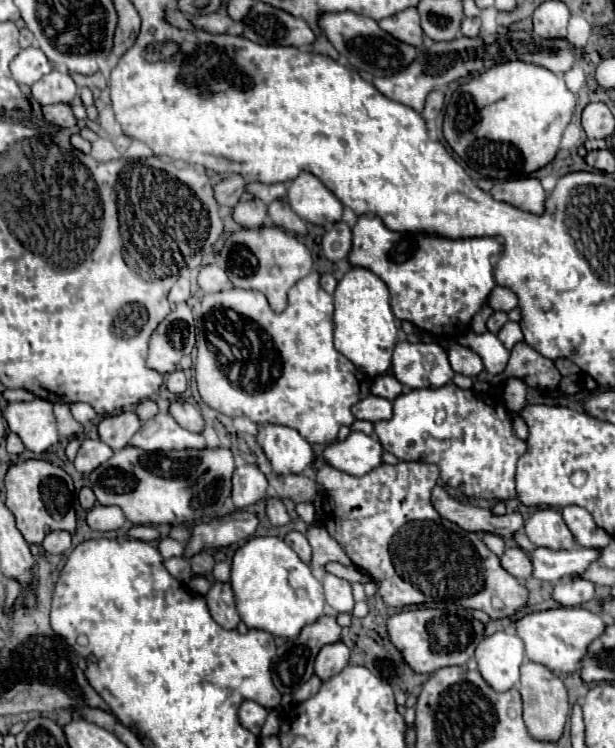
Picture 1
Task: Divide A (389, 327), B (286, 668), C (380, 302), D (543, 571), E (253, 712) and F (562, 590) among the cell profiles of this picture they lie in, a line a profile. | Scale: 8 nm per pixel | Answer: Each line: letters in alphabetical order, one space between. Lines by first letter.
A C
B
D
E
F

